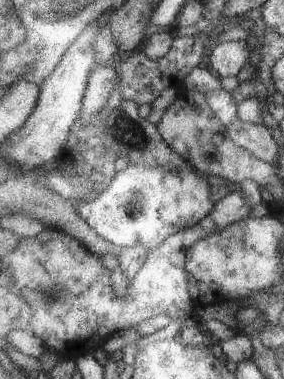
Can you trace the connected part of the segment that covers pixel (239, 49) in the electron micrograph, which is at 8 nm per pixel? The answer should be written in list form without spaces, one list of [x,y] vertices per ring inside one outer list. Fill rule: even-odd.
[[[231,41],[213,45],[207,65],[221,78],[237,76],[250,63],[249,47],[246,41]]]

